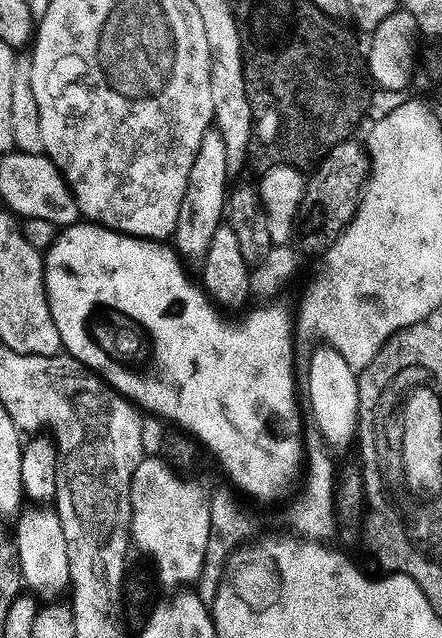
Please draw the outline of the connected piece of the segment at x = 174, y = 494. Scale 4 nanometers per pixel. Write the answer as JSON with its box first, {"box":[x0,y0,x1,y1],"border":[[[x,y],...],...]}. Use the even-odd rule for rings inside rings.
{"box":[129,454,213,586],"border":[[[159,454],[144,455],[143,460],[135,468],[133,474],[133,482],[131,483],[131,531],[129,533],[129,540],[132,545],[135,544],[144,552],[145,555],[151,559],[151,564],[155,567],[155,572],[159,575],[159,580],[163,584],[179,584],[175,586],[191,586],[195,579],[205,571],[206,560],[206,544],[211,541],[213,535],[210,526],[210,506],[208,504],[208,493],[203,493],[203,488],[195,480],[186,480],[186,475],[180,474],[174,467],[171,466],[163,457]]]}

